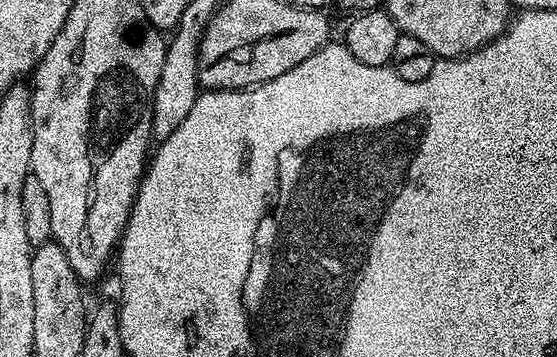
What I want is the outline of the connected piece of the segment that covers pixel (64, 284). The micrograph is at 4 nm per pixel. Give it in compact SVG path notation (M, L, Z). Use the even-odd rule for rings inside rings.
M50 239L32 252L31 288L34 290L35 334L85 335L87 317L83 311L80 286L81 280L60 244Z

